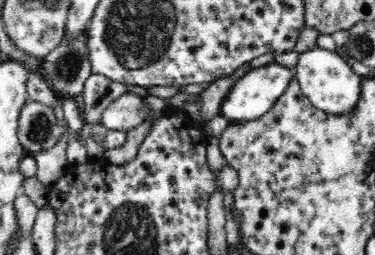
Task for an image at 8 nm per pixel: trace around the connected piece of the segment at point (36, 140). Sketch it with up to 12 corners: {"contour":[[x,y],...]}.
{"contour":[[27,100],[17,135],[26,152],[52,148],[63,135],[52,107]]}

